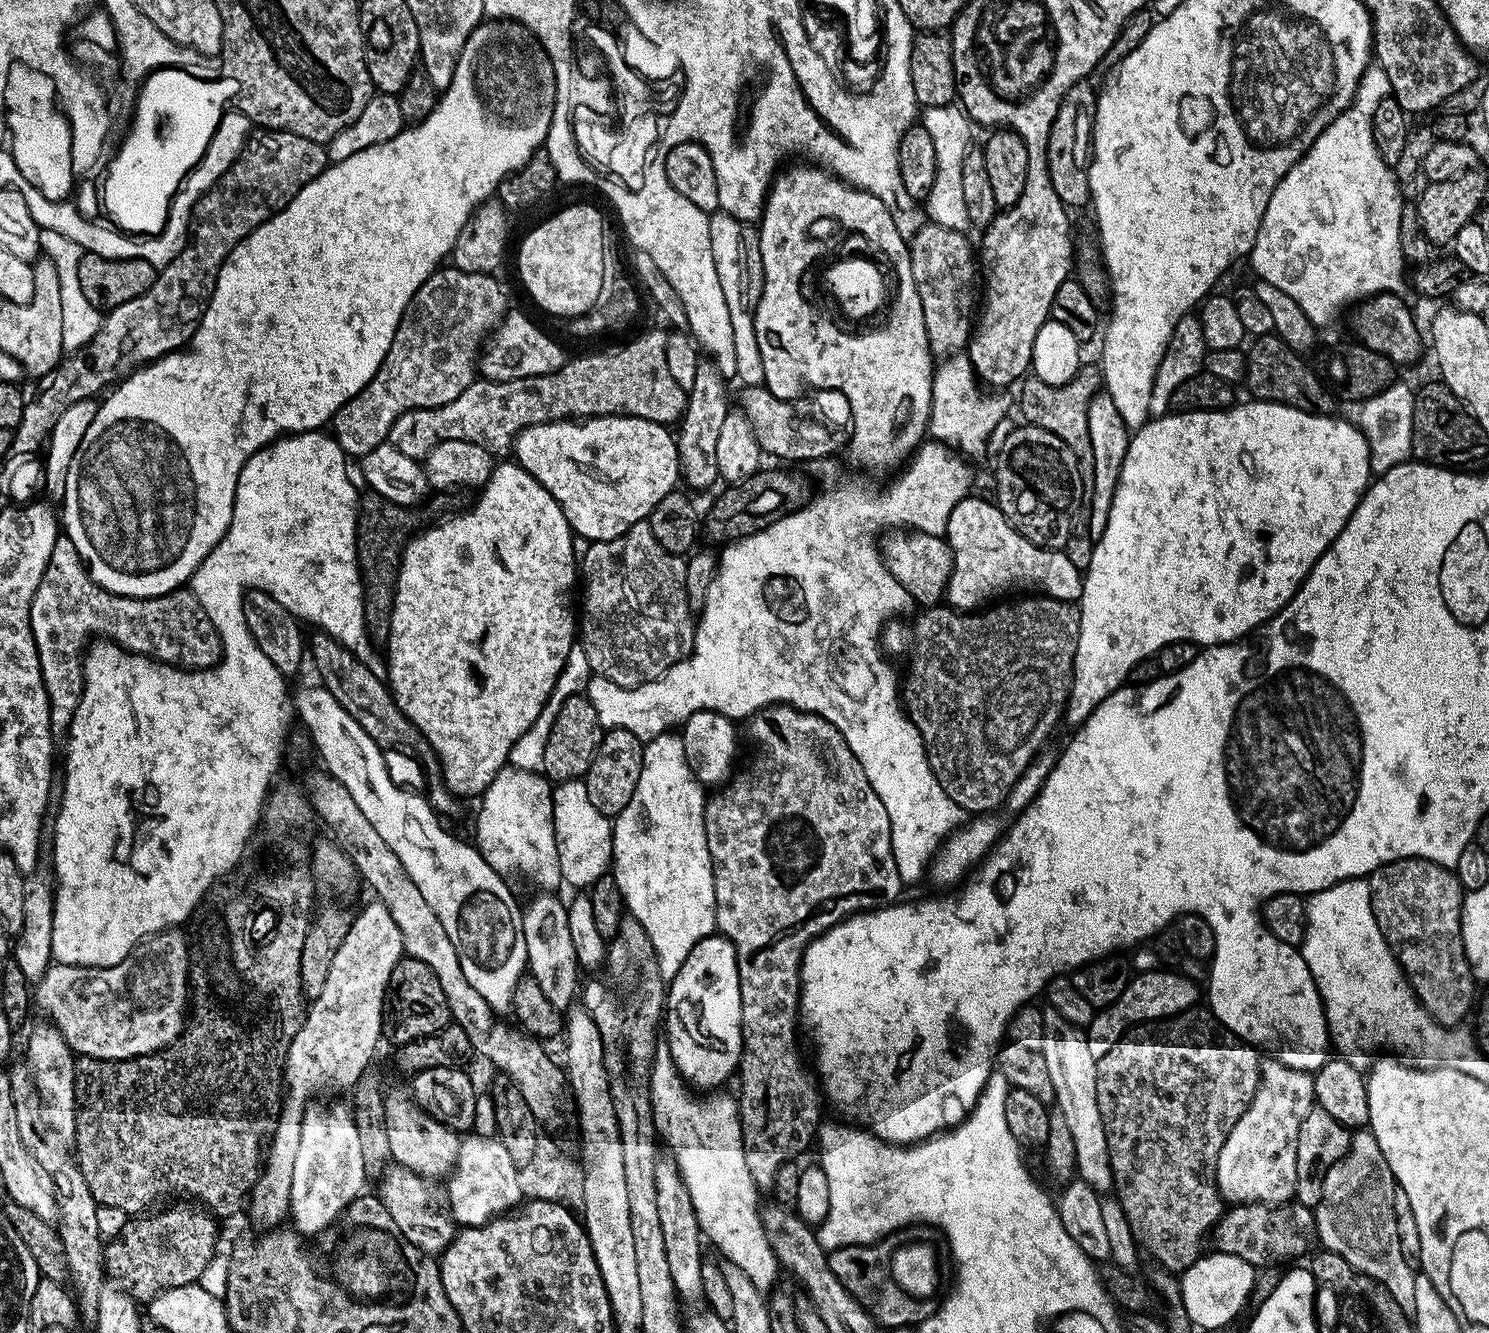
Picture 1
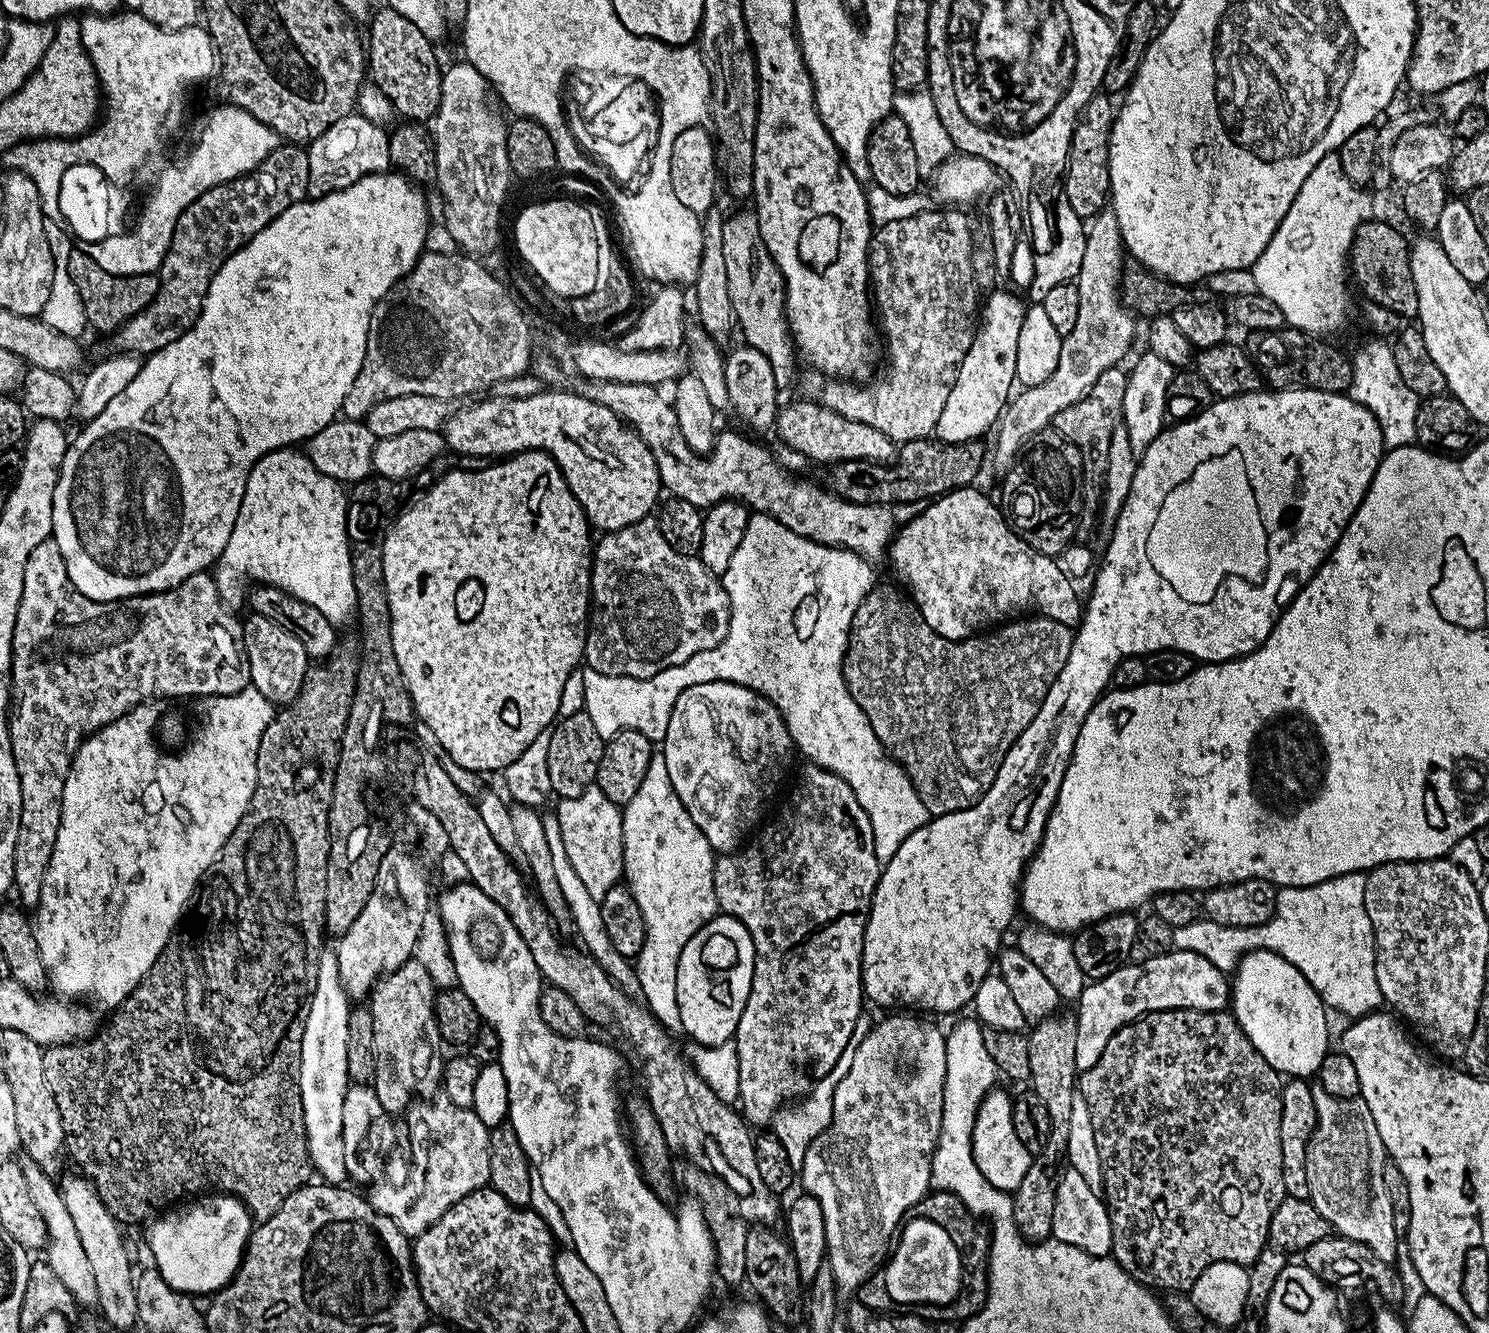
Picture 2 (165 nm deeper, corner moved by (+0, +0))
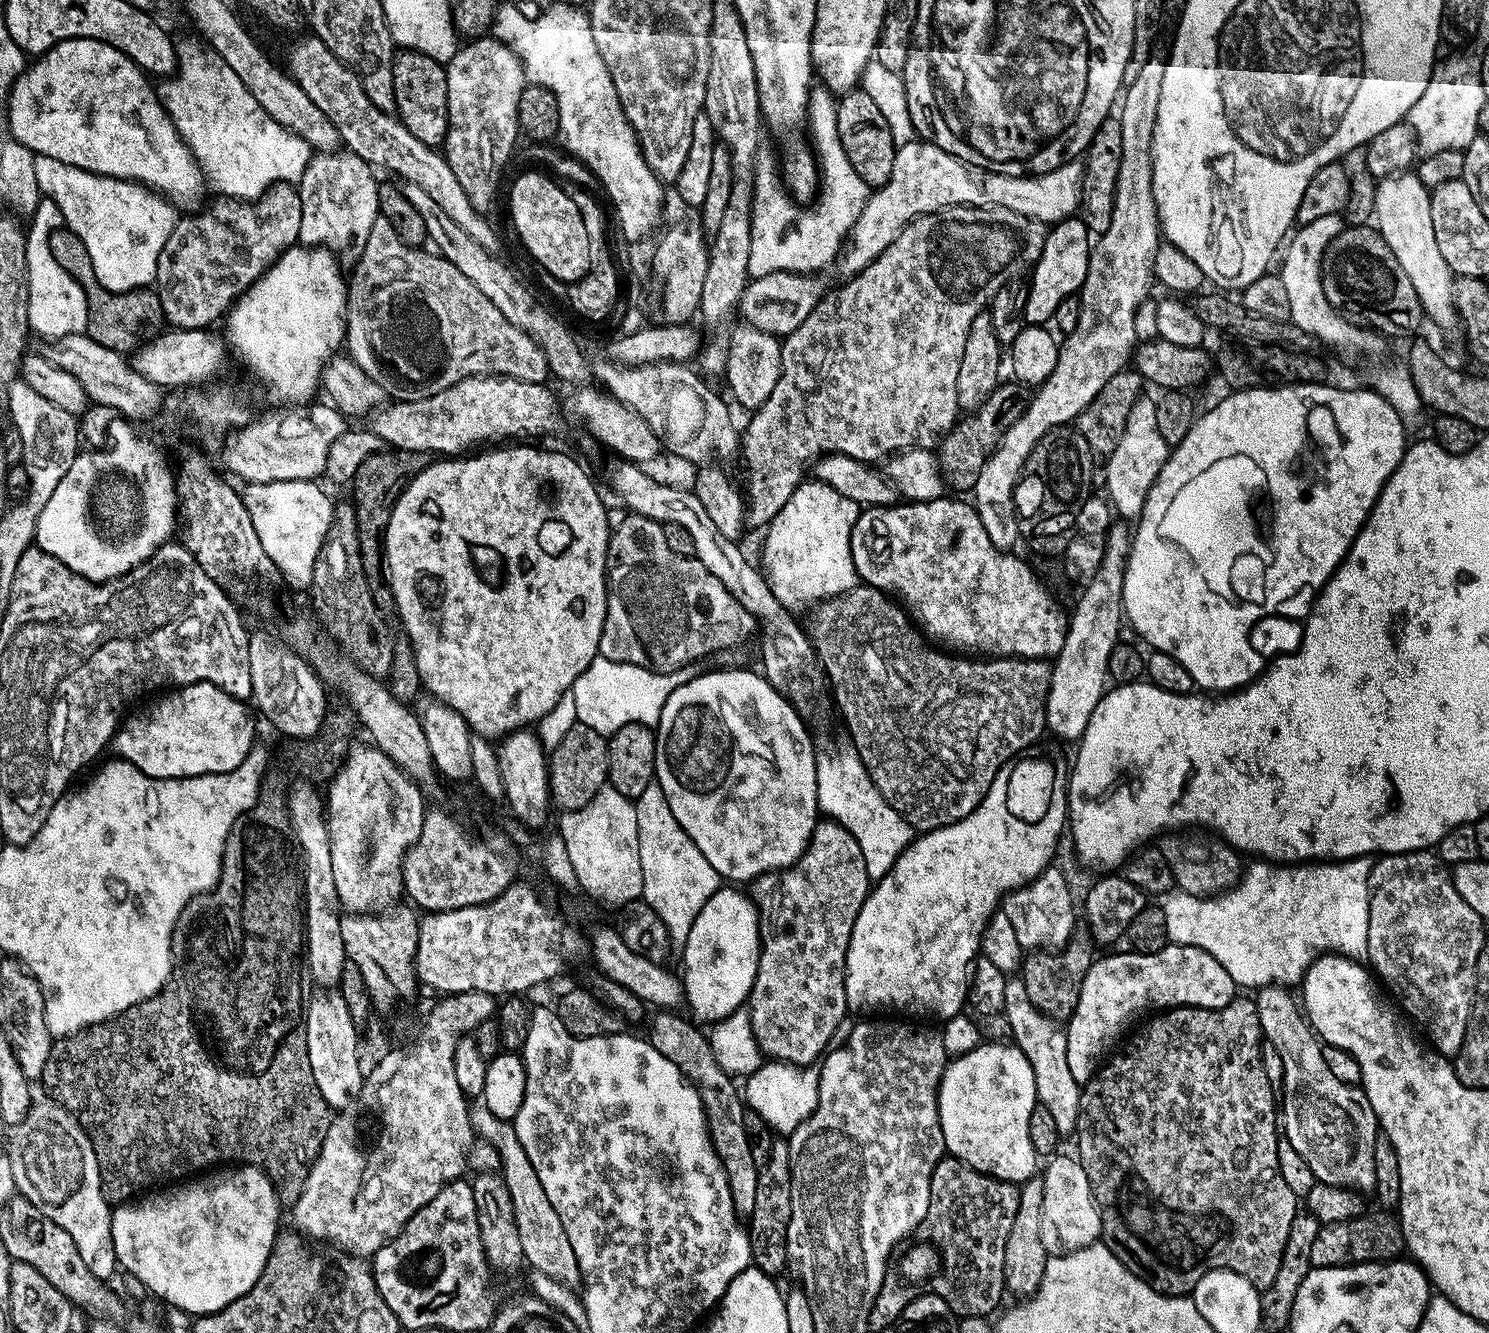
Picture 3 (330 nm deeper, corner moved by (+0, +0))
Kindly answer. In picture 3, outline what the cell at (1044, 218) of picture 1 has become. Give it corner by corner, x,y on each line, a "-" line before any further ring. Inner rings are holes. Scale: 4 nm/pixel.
1069,218
1060,221
1059,224
1051,225
1042,254
1035,268
1030,272
1032,280
1030,279
1028,297
1024,307
1025,317
1031,318
1035,312
1041,312
1048,318
1055,317
1058,302
1062,302
1062,298
1079,293
1086,278
1089,251
1090,233
1083,219

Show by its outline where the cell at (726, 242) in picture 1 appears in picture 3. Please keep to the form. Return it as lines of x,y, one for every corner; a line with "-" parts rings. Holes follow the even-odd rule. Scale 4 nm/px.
813,85
808,96
806,124
812,134
810,140
820,169
820,205
816,209
808,208
805,212
800,209
803,207
782,187
777,153
775,156
767,144
757,148
754,158
749,277
765,276
771,272
803,273
811,269
808,267
815,262
819,252
822,259
835,261
856,219
862,214
870,189
862,178
858,178
854,166
850,166
850,158
846,158
846,150
842,150
842,142
838,138
837,103
835,95
827,87

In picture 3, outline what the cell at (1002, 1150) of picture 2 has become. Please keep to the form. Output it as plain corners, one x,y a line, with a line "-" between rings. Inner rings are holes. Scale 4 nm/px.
982,1042
977,1048
961,1052
949,1059
944,1065
944,1073
940,1079
938,1102
938,1118
942,1126
944,1151
947,1155
958,1158
987,1176
1005,1180
1017,1186
1025,1180
1033,1179
1038,1172
1038,1157
1034,1146
1030,1146
1030,1114
1036,1109
1036,1087
1034,1086
1034,1070
1030,1070
1030,1062
1021,1048
1015,1043
990,1044

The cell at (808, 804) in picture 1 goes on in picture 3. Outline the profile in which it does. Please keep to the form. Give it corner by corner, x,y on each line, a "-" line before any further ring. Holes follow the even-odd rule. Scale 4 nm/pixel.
827,818
817,819
816,829
812,831
810,842
798,862
751,881
750,895
756,913
760,915
760,961
752,992
746,1001
746,1011
754,1038
765,1057
790,1064
813,1065
833,1043
838,1024
849,1011
844,971
850,934
869,891
866,858
862,858
862,850
858,842
854,842
854,834
850,834
850,830
837,820

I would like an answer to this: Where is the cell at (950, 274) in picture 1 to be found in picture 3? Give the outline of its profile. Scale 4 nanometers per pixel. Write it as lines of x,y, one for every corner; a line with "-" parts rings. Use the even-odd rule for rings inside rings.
944,208
940,212
931,212
911,220
902,230
902,234
898,234
898,238
894,238
894,242
890,242
890,246
886,246
886,250
882,250
882,254
878,254
878,258
870,262
870,266
845,279
841,288
836,288
833,292
832,289
825,291
814,310
810,310
806,322
802,322
802,326
798,326
798,330
794,330
789,336
783,337
778,386
774,386
770,398
766,398
762,407
751,413
752,421
749,422
748,429
744,428
742,432
742,444
756,444
756,448
764,448
767,440
780,440
780,436
784,436
784,440
790,440
792,447
799,450
801,462
797,469
801,473
806,468
804,462
815,461
825,453
849,455
850,458
865,462
876,462
874,460
883,461
895,453
903,452
905,448
935,449
944,439
944,435
955,426
960,412
956,401
958,366
962,366
962,350
966,350
966,334
970,334
970,322
974,322
974,318
978,318
978,314
989,307
993,294
1003,284
1019,280
1035,268
1048,233
1049,229
1042,222
1031,220
1022,214
1014,214
1014,210
1005,208

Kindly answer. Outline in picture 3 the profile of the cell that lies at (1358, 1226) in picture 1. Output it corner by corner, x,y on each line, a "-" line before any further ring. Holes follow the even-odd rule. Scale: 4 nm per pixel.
1269,986
1259,989
1254,996
1263,1039
1273,1044
1278,1054
1282,1054
1282,1132
1291,1146
1294,1146
1294,1150
1298,1150
1298,1154
1310,1166
1319,1183
1348,1186
1360,1172
1360,1160
1356,1156
1368,1158
1372,1155
1378,1135
1378,1121
1363,1087
1334,1078
1330,1066
1326,1066
1326,1058
1322,1058
1321,1041
1312,1031
1297,997
1295,1000
1288,992
1291,991
1284,986

